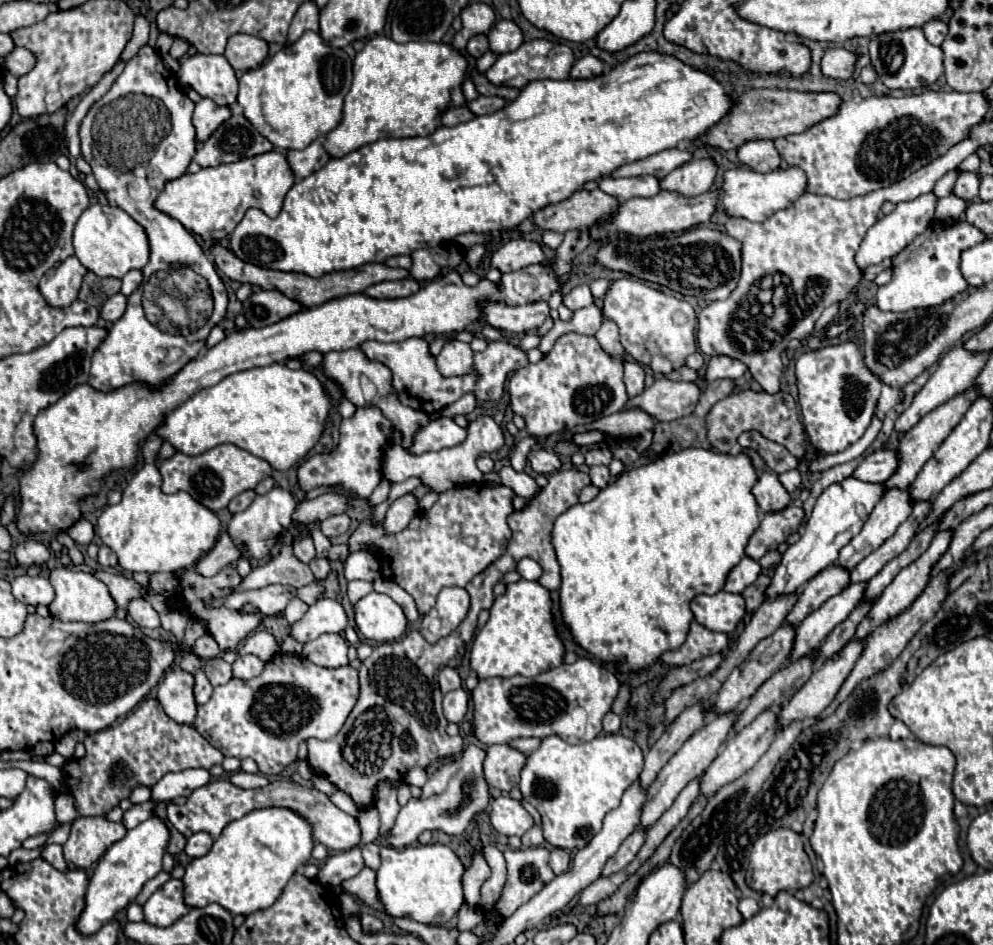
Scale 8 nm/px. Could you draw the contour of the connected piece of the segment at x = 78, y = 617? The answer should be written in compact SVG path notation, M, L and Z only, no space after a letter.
M54 568L50 570L50 584L56 590L54 602L48 606L50 614L62 622L102 622L116 614L116 602L110 596L104 582L94 578L88 572L70 572L66 568Z

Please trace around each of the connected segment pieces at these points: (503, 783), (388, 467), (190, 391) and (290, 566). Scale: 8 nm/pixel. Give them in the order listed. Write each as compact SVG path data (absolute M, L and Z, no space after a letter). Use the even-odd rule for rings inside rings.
M494 744L488 748L486 754L486 780L490 786L500 788L502 792L510 792L520 782L520 772L526 764L526 754L508 746L508 744Z
M478 416L476 420L472 420L466 428L466 434L468 436L462 444L452 446L452 448L442 448L442 450L436 450L436 452L426 452L422 456L410 456L402 446L392 444L384 454L384 470L382 472L390 482L404 482L410 476L416 476L432 492L444 492L444 490L454 488L454 486L480 484L482 472L472 470L472 464L476 462L478 454L500 450L502 444L504 444L504 436L502 436L500 426L490 416Z
M532 264L516 272L502 274L500 286L496 286L487 278L476 286L466 286L456 270L450 270L446 276L428 282L424 288L420 288L416 294L408 298L396 298L396 300L376 300L366 294L348 294L342 298L334 298L322 306L314 306L302 312L296 312L276 324L270 324L266 328L244 328L228 334L220 344L214 348L208 348L198 358L190 360L172 380L162 384L158 390L152 390L144 384L130 384L124 388L118 388L114 392L98 392L88 384L80 384L72 388L68 394L64 394L56 404L44 408L34 422L34 434L38 438L38 460L32 466L32 470L26 470L20 476L20 510L18 510L18 528L20 532L64 532L68 530L76 520L80 520L80 498L88 494L98 494L100 480L114 468L132 466L138 452L138 442L144 440L156 424L162 422L178 404L186 402L190 396L194 396L198 390L218 384L222 378L256 368L256 366L270 366L274 362L284 362L286 358L298 358L304 356L310 350L316 350L320 354L332 352L332 350L350 350L358 348L366 340L378 340L378 342L396 342L406 338L422 338L426 334L454 334L462 332L466 326L482 320L480 302L486 299L491 302L504 302L508 306L520 306L520 304L532 304L532 302L548 302L552 292L560 290L560 282L552 270L552 266L546 264ZM74 462L84 464L84 470L78 470Z
M284 542L278 550L278 554L264 566L252 570L236 588L234 592L244 592L244 590L254 590L254 588L264 588L268 584L288 584L294 588L302 588L306 584L314 582L314 574L310 568L300 562L292 554L292 544Z

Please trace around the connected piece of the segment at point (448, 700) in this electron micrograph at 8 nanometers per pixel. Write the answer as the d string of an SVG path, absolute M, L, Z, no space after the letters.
M464 688L448 692L444 696L444 716L450 722L460 724L464 720L464 716L468 714L468 702L470 702L470 694Z

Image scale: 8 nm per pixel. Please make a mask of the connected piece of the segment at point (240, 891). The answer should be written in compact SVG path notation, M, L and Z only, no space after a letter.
M260 808L252 810L240 820L230 822L222 834L214 840L212 848L208 854L194 858L186 866L184 874L184 900L190 908L204 908L210 902L222 904L226 910L230 910L234 916L236 914L252 914L264 908L270 908L274 900L282 894L284 886L292 878L292 874L310 860L314 848L314 836L312 836L312 824L296 814L290 808Z

